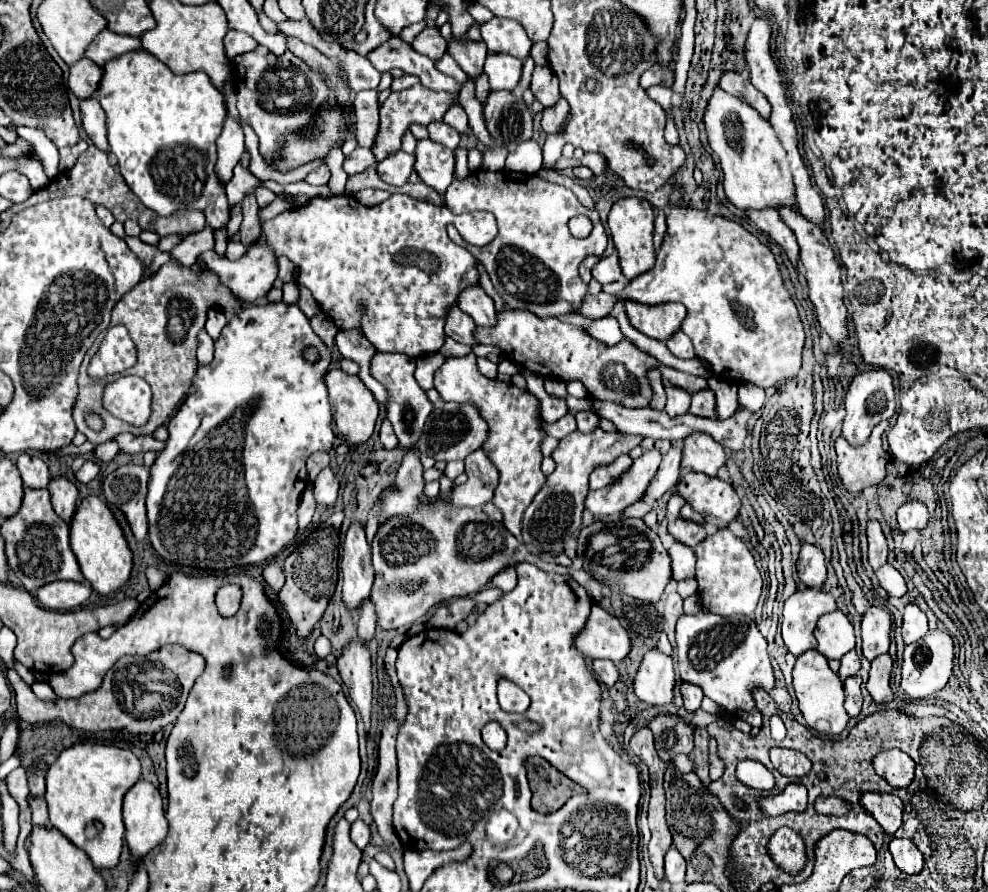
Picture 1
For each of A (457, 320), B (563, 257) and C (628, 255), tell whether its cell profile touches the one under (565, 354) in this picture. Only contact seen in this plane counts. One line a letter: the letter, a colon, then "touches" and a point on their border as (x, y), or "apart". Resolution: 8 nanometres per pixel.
A: touches (473, 335)
B: touches (533, 313)
C: apart

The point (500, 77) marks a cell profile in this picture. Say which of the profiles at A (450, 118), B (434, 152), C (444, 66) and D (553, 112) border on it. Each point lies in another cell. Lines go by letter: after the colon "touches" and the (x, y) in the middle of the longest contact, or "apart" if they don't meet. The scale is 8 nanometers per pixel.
A: apart
B: apart
C: apart
D: apart

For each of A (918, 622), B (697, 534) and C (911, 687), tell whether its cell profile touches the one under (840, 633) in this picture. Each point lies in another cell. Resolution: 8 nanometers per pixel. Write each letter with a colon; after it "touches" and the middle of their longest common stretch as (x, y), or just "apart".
A: apart
B: apart
C: apart

